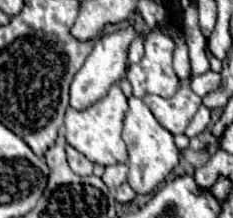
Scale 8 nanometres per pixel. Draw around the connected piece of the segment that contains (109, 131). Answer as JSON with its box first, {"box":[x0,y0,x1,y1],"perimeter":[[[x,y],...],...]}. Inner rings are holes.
{"box":[65,84,127,166],"perimeter":[[[113,84],[101,100],[91,104],[85,110],[75,110],[67,108],[65,112],[65,138],[67,142],[85,154],[91,162],[109,166],[109,164],[125,164],[127,162],[127,148],[121,138],[121,126],[123,126],[123,116],[127,112],[127,98],[121,92],[119,84]]]}

